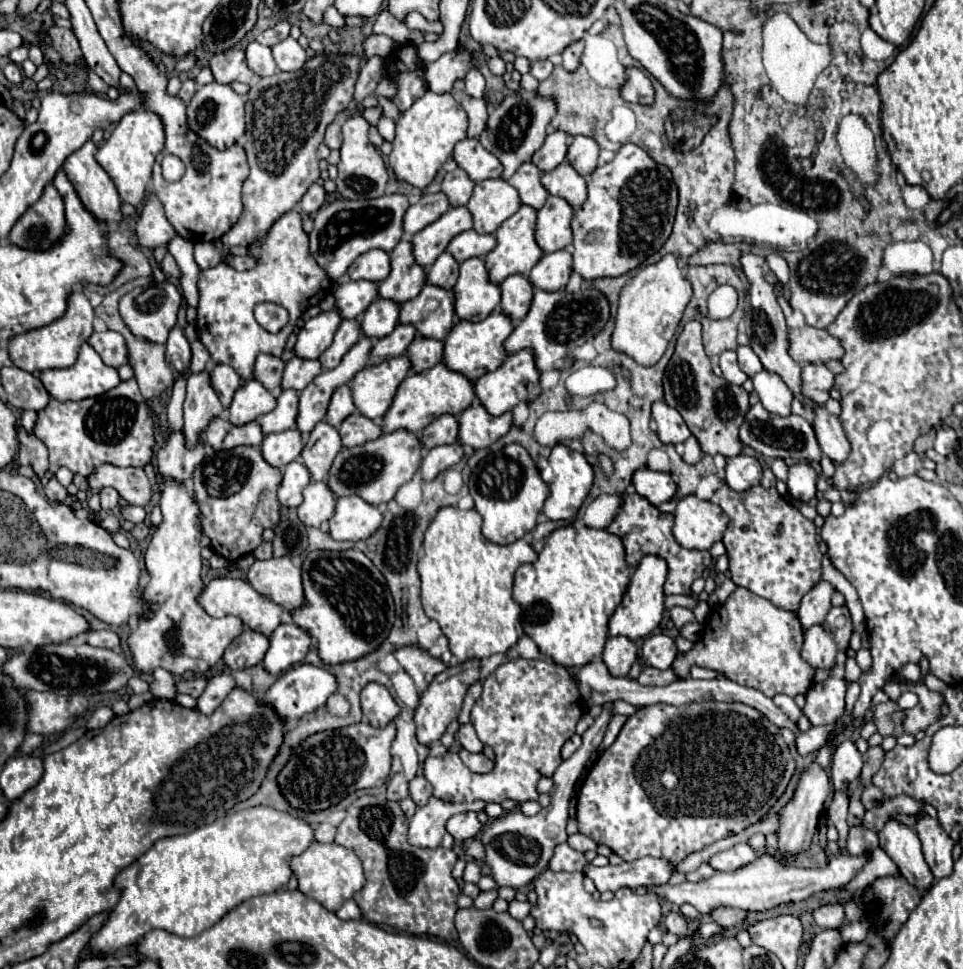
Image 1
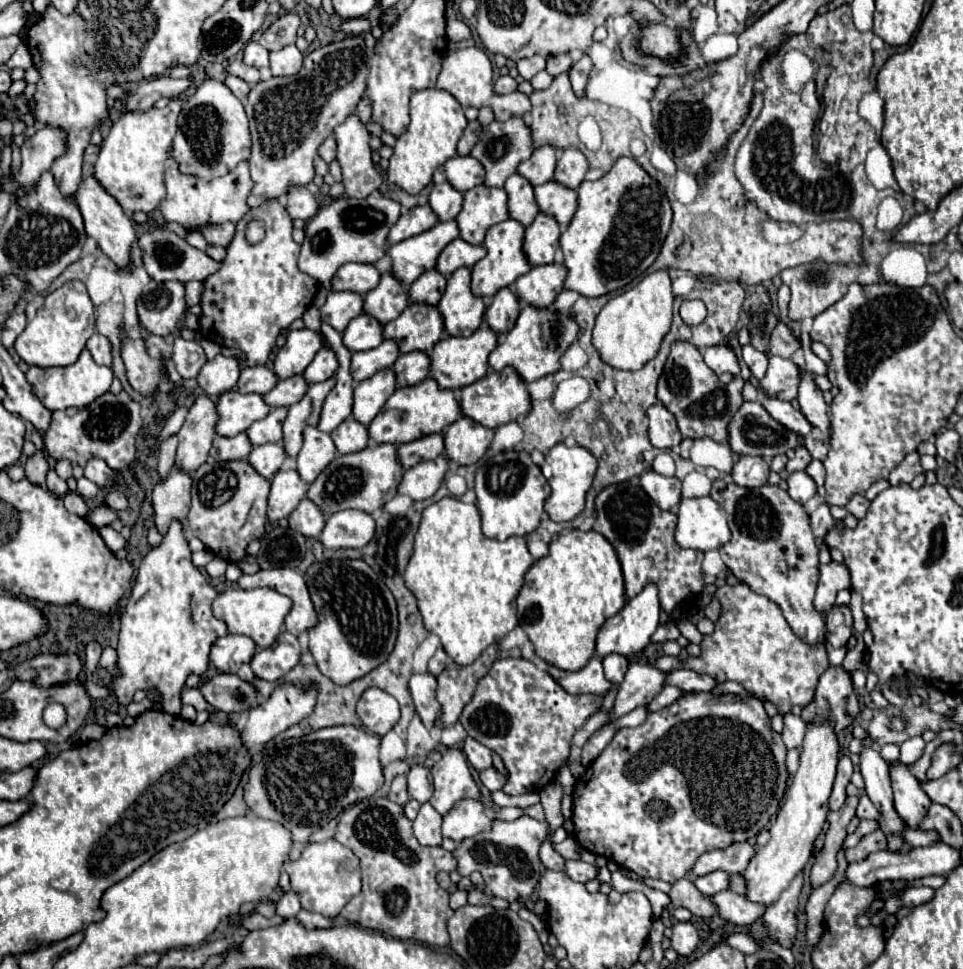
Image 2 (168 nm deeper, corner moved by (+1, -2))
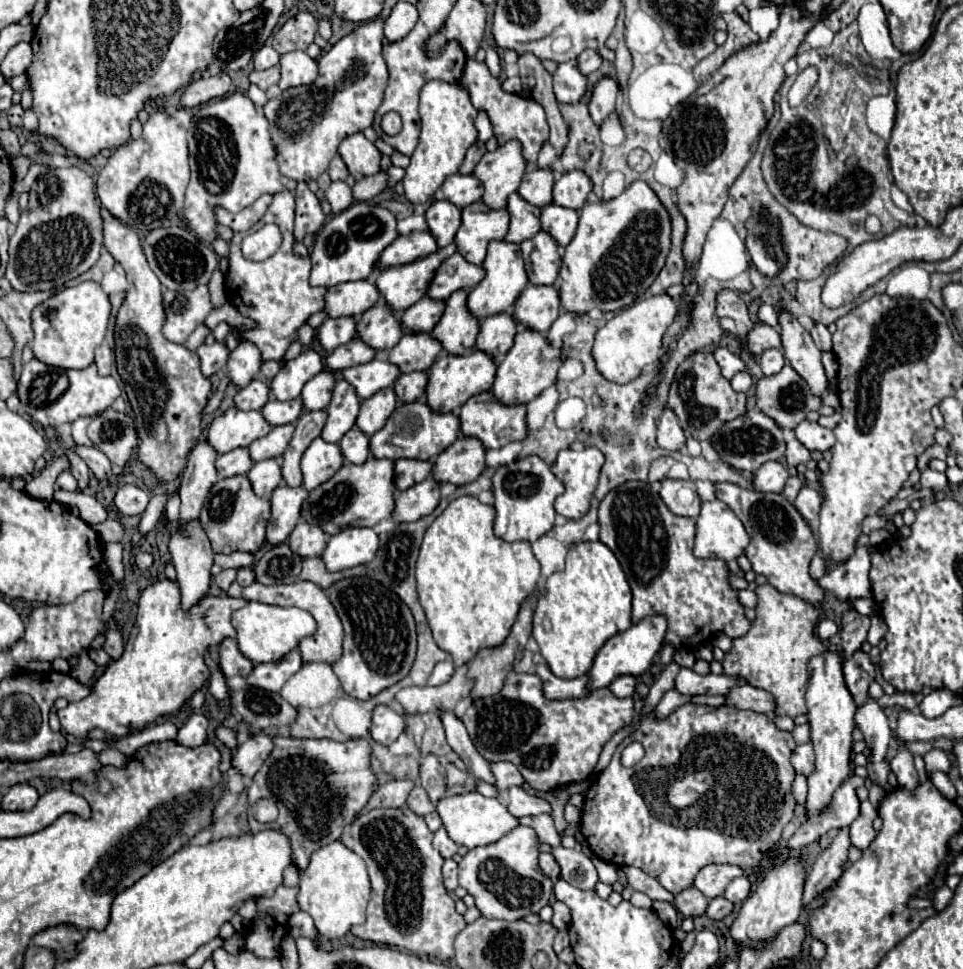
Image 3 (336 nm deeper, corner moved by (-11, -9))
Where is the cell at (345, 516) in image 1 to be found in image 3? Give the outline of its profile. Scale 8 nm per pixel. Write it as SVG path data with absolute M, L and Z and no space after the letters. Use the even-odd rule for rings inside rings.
M345 528L329 538L323 552L323 562L329 572L355 568L375 558L379 538L371 528Z

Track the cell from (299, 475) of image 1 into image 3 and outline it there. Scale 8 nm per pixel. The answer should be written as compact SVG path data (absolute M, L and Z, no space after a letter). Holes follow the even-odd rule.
M279 486L271 494L271 518L267 524L267 542L269 544L283 544L301 516L301 502L307 498L305 488L289 488Z

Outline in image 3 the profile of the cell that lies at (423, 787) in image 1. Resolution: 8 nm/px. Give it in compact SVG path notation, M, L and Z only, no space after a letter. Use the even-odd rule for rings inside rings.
M427 754L421 760L421 786L427 790L433 804L437 804L445 794L445 768L435 754Z

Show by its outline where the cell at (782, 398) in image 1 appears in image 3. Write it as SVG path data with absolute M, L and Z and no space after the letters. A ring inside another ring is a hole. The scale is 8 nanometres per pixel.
M801 422L801 426L797 426L795 436L799 438L799 442L807 448L807 450L831 450L835 444L835 434L829 428L823 428L817 422Z

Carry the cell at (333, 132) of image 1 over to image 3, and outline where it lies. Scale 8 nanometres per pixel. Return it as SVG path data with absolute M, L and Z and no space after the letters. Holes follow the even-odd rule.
M335 156L335 158L331 160L327 172L329 172L331 180L347 180L347 176L349 176L347 166L345 166L345 162L341 160L341 156Z

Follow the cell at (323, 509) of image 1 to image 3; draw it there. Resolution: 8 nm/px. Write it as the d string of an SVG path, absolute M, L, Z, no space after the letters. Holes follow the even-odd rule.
M299 520L295 530L289 534L289 548L301 558L321 556L327 546L327 534L317 530L317 526L309 526L305 520Z

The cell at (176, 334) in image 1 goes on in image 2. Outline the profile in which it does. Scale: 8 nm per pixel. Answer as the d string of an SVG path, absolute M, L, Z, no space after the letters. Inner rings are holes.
M179 335L173 339L173 363L183 379L193 379L205 361L205 353L197 341L187 341Z

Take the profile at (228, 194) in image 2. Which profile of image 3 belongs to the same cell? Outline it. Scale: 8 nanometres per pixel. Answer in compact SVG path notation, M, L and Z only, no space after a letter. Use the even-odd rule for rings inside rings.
M289 190L277 192L273 194L273 202L269 194L263 194L261 198L257 198L249 208L237 212L237 214L229 214L227 210L217 210L217 222L221 226L231 228L233 232L241 232L241 230L249 230L255 222L257 226L263 226L267 222L273 222L279 226L281 234L283 234L283 244L279 248L279 252L275 252L271 258L263 260L263 262L251 262L245 260L241 254L241 240L245 238L245 234L235 234L231 240L231 256L229 256L229 272L225 276L227 288L231 292L231 300L237 306L237 310L249 318L253 318L257 322L257 328L247 330L241 334L241 338L249 338L263 356L263 362L267 360L281 360L291 344L291 340L297 340L297 328L305 324L305 320L323 310L323 296L325 296L325 288L311 288L309 284L309 270L311 270L311 262L309 256L301 258L293 254L293 218L295 218L295 196Z

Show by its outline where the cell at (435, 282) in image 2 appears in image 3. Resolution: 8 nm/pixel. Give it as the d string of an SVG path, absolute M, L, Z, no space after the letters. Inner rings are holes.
M425 296L419 302L415 302L411 308L407 308L401 314L399 322L401 322L403 330L407 328L407 332L411 332L411 334L425 334L435 328L443 310L445 310L445 302L437 302L437 300L431 300Z

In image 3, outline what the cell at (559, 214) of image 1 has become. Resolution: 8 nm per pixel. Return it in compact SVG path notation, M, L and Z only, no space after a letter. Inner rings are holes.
M545 232L535 234L529 240L523 240L519 244L521 256L525 260L525 270L529 276L529 282L535 286L551 286L557 280L557 270L561 264L559 246L553 242L553 238Z

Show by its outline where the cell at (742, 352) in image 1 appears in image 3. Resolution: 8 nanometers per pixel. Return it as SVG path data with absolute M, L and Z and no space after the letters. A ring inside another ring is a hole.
M779 348L765 350L765 354L761 354L761 358L759 358L759 366L761 366L765 376L777 374L783 368L783 364L785 364L785 358L783 358L783 352Z

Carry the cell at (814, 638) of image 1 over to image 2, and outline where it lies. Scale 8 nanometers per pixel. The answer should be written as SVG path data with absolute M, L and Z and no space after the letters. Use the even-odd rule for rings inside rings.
M715 481L711 497L729 515L731 541L719 553L729 571L751 591L779 605L795 635L807 645L825 645L825 621L813 607L819 581L819 549L809 527L809 515L779 485L745 489L735 483Z

